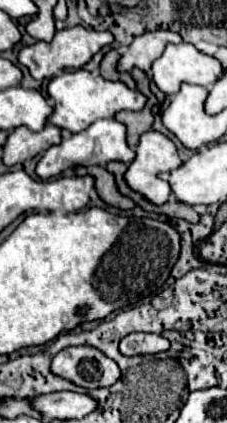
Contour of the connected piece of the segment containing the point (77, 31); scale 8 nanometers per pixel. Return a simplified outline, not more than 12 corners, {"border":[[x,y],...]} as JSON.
{"border":[[84,26],[58,30],[52,42],[18,54],[32,78],[54,78],[82,68],[112,32]]}

